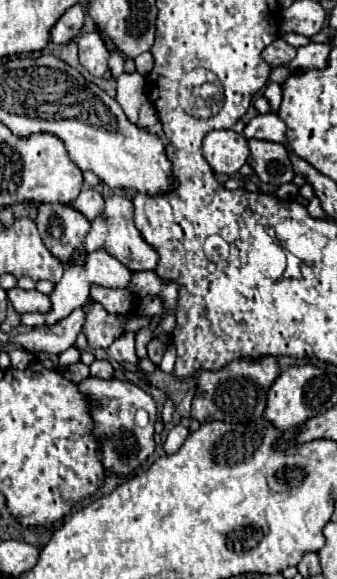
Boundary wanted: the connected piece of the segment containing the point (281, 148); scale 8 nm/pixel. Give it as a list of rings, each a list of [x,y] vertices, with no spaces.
[[[253,139],[249,141],[249,149],[251,149],[251,155],[247,163],[253,167],[253,171],[263,183],[271,183],[279,187],[293,181],[295,173],[285,145]]]

